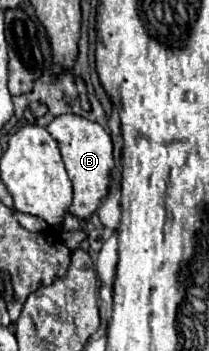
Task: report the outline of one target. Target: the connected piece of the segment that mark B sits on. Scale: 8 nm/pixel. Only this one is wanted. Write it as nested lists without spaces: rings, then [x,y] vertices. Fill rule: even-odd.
[[[76,113],[58,115],[46,129],[58,141],[62,161],[74,185],[74,201],[70,213],[78,219],[90,219],[90,215],[100,207],[100,201],[106,197],[110,185],[110,171],[114,167],[110,135],[102,129],[102,125],[92,123]]]

